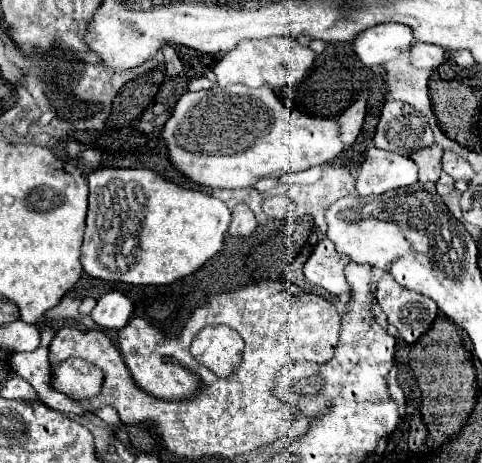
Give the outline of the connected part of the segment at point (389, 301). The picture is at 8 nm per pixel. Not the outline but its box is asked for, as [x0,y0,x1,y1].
[375,274,437,344]

